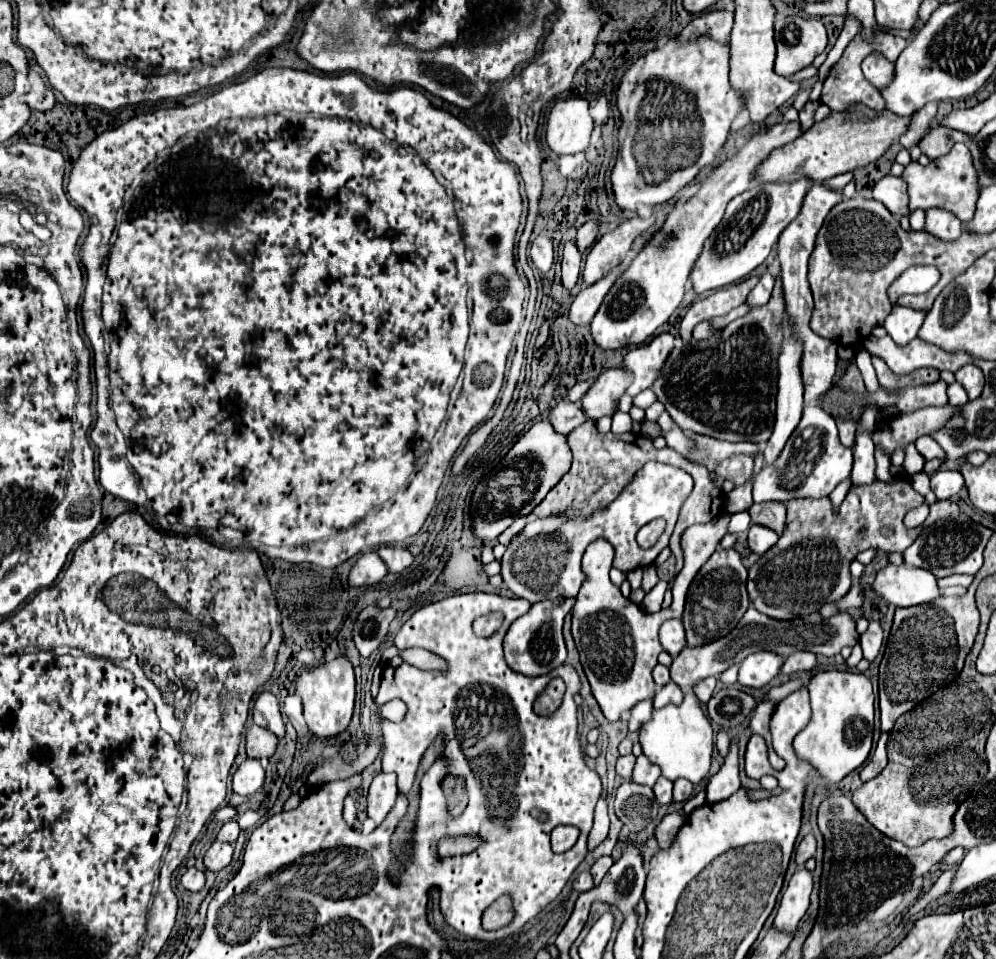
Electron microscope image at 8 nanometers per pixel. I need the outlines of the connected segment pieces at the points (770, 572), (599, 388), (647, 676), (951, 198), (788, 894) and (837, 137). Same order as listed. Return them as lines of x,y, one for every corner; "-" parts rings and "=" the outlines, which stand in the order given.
896,476
890,482
874,480
870,484
852,486
844,502
836,510
830,498
796,498
786,504
786,528
780,540
764,552
748,570
750,604
776,620
792,620
818,612
820,606
840,600
852,586
850,562
866,548
882,548
884,552
904,552
924,526
938,518
958,512
950,500
930,504
926,522
918,528
906,528
904,516
924,504
924,498
912,488
908,476
=
612,368
600,374
600,378
592,384
592,388
582,398
580,406
588,418
598,420
602,416
612,416
616,410
616,402
628,388
632,376
622,368
=
724,512
716,520
708,524
690,526
684,532
682,548
684,548
684,568
674,578
674,602
670,608
660,610
656,614
648,614
642,606
630,602
620,594
620,588
610,582
610,568
614,558
614,548
608,540
594,540
582,558
584,584
576,596
576,604
572,608
572,636
576,648
580,652
580,662
584,666
586,678
590,682
592,694
598,700
604,716
608,720
620,720
624,712
628,712
636,702
654,698
656,684
652,680
652,670
658,664
658,654
662,652
662,644
658,640
658,630
666,620
682,618
686,592
700,570
700,566
712,556
722,536
728,532
730,514
=
956,144
946,156
932,160
928,166
920,166
918,162
910,162
905,167
902,178
908,184
908,208
910,212
922,208
948,208
950,212
954,212
962,222
970,222
974,216
974,204
978,200
980,194
980,184
976,178
976,170
974,170
972,154
968,150
966,144
=
802,866
794,872
782,894
774,926
780,930
796,930
800,918
809,908
810,892
812,892
812,872
=
860,104
850,106
842,112
830,112
828,118
816,122
800,138
796,138
788,146
776,148
768,156
768,160
764,160
760,172
756,172
756,178
762,182
784,182
806,176
812,182
824,182
832,176
868,166
870,162
880,158
888,150
888,146
892,146
908,130
910,120
912,116
896,116
890,110
876,112

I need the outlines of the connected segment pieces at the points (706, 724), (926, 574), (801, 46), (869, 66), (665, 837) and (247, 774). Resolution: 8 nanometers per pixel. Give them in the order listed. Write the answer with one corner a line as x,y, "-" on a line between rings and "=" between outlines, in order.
688,690
684,692
682,704
668,704
660,710
652,710
652,718
640,726
640,744
644,756
662,770
664,778
670,778
672,782
686,778
692,784
700,784
710,770
714,732
698,696
=
888,564
886,568
882,568
876,574
872,588
894,606
928,604
940,596
936,576
932,576
930,570
904,564
=
786,16
774,24
776,38
776,74
792,76
794,72
812,64
812,60
828,46
826,28
816,18
=
872,52
864,58
862,62
862,72
864,76
878,88
882,90
882,86
888,86
892,82
894,76
894,64
890,60
886,60
880,52
=
672,812
672,814
666,814
664,820
656,826
656,840
660,844
660,848
668,848
672,846
672,842
676,840
676,834
680,830
680,826
684,824
684,814
682,812
=
246,758
232,778
232,788
236,794
249,797
250,794
259,792
264,784
264,768
260,760

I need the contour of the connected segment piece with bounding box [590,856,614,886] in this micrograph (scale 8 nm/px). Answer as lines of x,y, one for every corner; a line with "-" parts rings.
602,856
602,858
598,858
598,860
594,862
590,868
590,873
592,874
595,886
600,884
612,864
614,864
614,862
612,862
610,856

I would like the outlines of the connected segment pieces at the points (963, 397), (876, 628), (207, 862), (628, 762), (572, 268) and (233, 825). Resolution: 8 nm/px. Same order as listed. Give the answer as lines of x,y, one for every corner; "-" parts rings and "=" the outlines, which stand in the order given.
954,382
948,386
948,398
952,406
964,406
968,402
968,394
964,390
964,386
960,386
960,382
=
870,622
868,630
860,636
860,646
862,646
864,658
868,662
872,662
878,656
880,646
882,646
882,628
878,622
=
210,846
204,856
204,866
212,872
222,870
224,866
230,864
232,852
234,852
232,846
=
628,754
628,756
620,756
618,758
618,762
616,762
616,774
620,774
622,778
632,778
632,768
634,768
634,762
636,762
636,758
632,756
632,754
=
568,240
562,250
562,284
568,290
576,286
580,276
580,266
582,266
582,256
578,252
578,246
574,240
=
230,820
221,827
216,838
216,842
220,842
220,844
222,844
222,842
234,844
240,832
241,829
237,821

